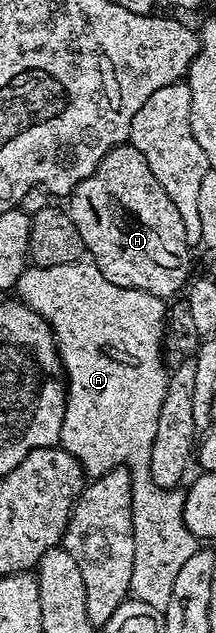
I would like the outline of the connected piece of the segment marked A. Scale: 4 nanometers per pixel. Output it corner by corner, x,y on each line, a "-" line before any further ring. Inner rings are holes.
86,260
60,264
59,266
40,266
31,265
23,274
22,279
18,281
16,287
21,301
25,302
38,314
42,315
50,323
51,330
56,335
58,343
58,357
64,363
65,373
68,375
68,395
66,398
66,425
63,429
60,439
62,449
76,456
76,460
82,465
83,471
90,476
99,476
107,474
110,470
116,470
122,467
132,468
132,496
131,510
134,511
132,524
134,525
134,547
136,556
134,557
134,567
132,568
132,584
130,585
130,594
139,598
144,604
152,604
152,608
165,611
168,600
172,600
172,588
176,585
176,575
180,573
180,568
184,568
184,563
195,552
200,549
199,539
194,537
194,533
186,526
186,496
181,489
163,488
152,477
150,469
150,450
153,448
154,437
160,420
160,410
164,404
166,395
166,383
168,381
168,370
162,367
162,333
163,336
168,330
168,306
163,299
155,294
149,294
143,290
133,290
112,284
101,274
97,266

